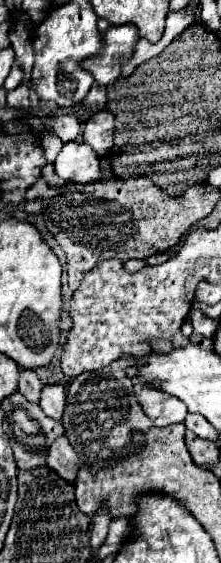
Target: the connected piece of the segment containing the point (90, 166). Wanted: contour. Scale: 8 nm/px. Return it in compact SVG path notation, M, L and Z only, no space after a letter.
M69 141L59 151L55 163L55 173L73 183L93 183L101 179L99 155L85 143Z

